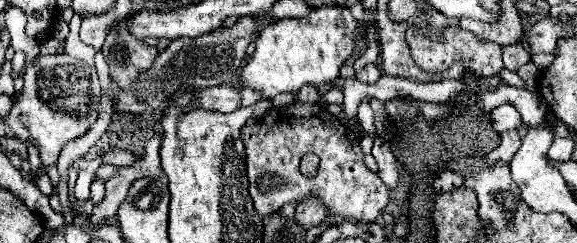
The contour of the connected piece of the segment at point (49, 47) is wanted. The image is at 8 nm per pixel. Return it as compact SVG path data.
M50 37L40 45L40 55L60 54L64 49L64 41Z

